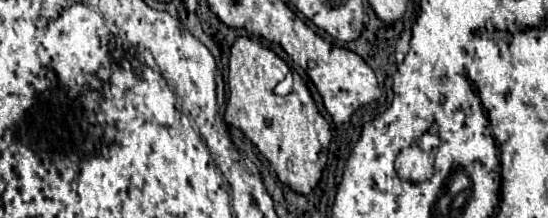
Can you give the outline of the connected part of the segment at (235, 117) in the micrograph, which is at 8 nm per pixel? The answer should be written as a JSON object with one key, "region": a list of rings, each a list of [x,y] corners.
{"region":[[[239,37],[233,43],[229,57],[229,101],[225,121],[241,129],[253,141],[275,169],[279,181],[305,195],[321,179],[327,163],[331,129],[309,91],[301,89],[291,97],[279,97],[273,93],[273,87],[285,79],[287,71],[287,63],[269,47],[255,39]]]}

